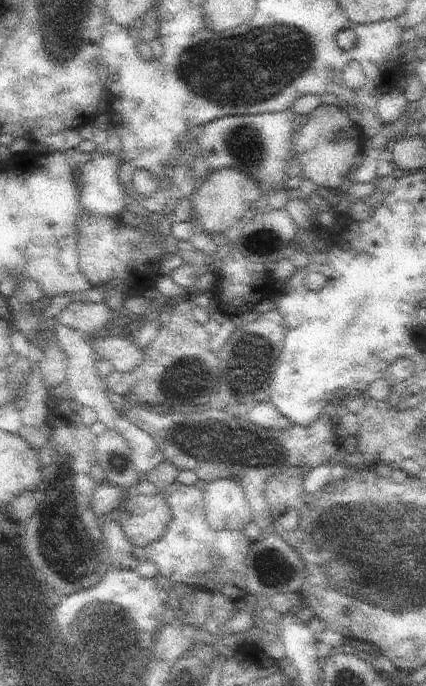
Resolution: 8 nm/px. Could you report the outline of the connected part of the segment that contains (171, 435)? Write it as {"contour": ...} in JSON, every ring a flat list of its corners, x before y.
{"contour":[[125,402,123,410,117,410,125,420,147,432,163,450,167,462,179,470,191,470,207,486,215,480,229,478,243,486,247,502,253,510,253,522,265,536,265,528,273,524,271,510,265,508,263,490,273,474,289,468,313,470,321,464,333,464,333,456,339,450,339,440,331,432,329,416,321,414,311,426,293,426,289,430,269,430,247,420,229,418,219,414,219,408,201,408,185,412,163,414,149,406,131,406]]}

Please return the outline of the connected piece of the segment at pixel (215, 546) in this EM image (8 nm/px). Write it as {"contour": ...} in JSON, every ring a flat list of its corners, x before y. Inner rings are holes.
{"contour":[[179,482,171,484,165,492,163,498,171,502,173,510,173,520,167,526,167,532,153,544,145,546,147,560,151,560,157,568,157,574,167,578,173,586,183,584,191,590,205,590,211,594,223,594,231,598,233,602,249,602,249,590,247,590,247,566,245,558,253,546,253,542,245,536,245,532,235,530,235,532,217,532,209,526,207,516,205,516,205,492,203,488,197,486,183,486],[221,546,221,556,223,556,223,568,215,568,209,562,209,552,219,550]]}

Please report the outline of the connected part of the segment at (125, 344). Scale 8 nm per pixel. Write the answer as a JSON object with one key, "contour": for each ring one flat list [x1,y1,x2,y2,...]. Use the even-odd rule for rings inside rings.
{"contour":[[103,332,103,334,91,336,89,342,95,352,95,358,109,360,109,364,117,372,129,372,129,370,137,368,143,360,143,350,137,348,135,338,105,336,105,332]]}

